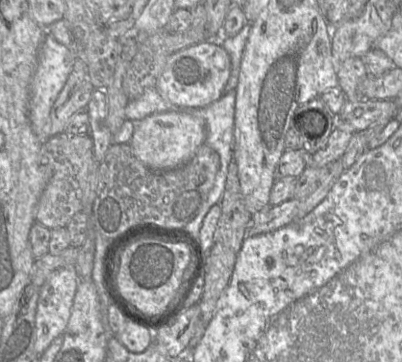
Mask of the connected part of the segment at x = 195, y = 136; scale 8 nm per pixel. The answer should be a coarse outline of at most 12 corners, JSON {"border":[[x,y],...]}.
{"border":[[183,112],[134,122],[128,144],[153,171],[185,165],[205,121]]}

